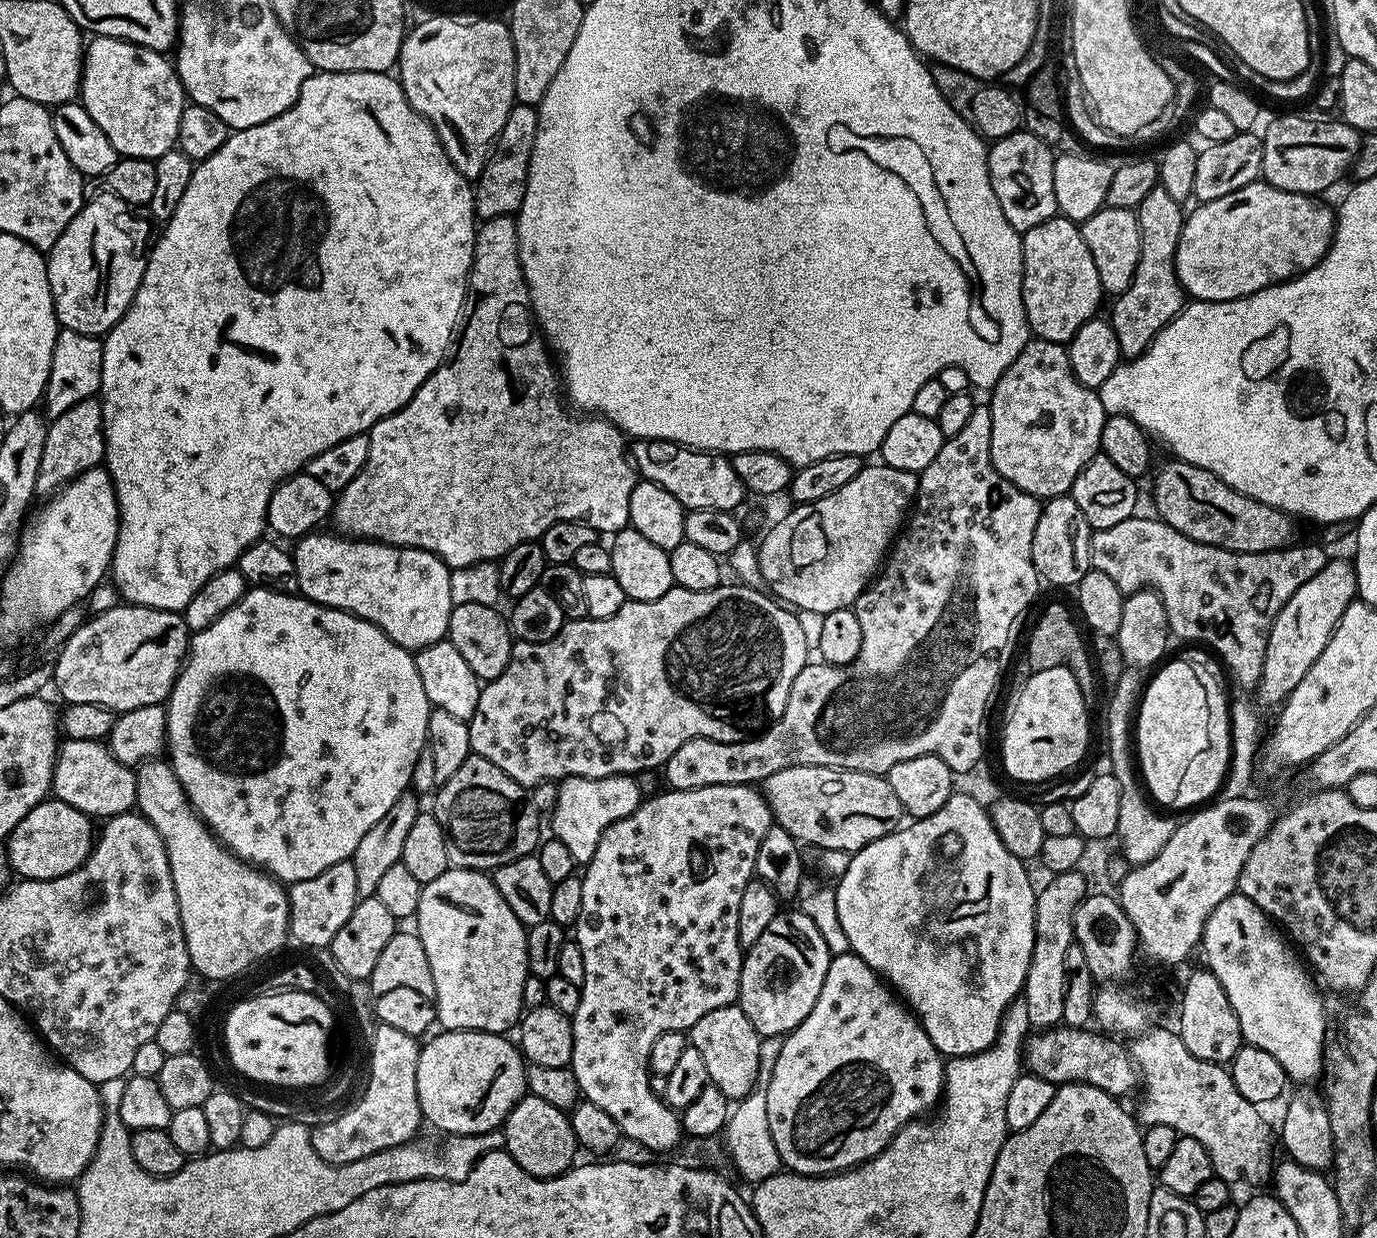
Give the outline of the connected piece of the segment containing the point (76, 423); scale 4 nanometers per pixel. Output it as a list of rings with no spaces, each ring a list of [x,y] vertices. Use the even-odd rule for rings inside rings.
[[[99,399],[78,402],[66,414],[55,417],[48,425],[46,450],[42,450],[42,466],[38,466],[36,496],[51,498],[86,470],[97,467],[104,458],[104,415]]]

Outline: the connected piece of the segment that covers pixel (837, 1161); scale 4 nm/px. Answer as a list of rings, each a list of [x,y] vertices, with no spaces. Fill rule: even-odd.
[[[851,950],[833,955],[826,974],[826,982],[822,986],[822,994],[818,994],[818,1002],[814,1002],[814,1010],[806,1014],[804,1021],[794,1031],[783,1037],[783,1042],[778,1062],[774,1062],[772,1077],[764,1093],[766,1118],[770,1118],[770,1134],[780,1155],[780,1163],[789,1172],[796,1172],[800,1176],[831,1176],[833,1172],[842,1172],[846,1168],[856,1167],[857,1164],[865,1164],[867,1160],[874,1159],[895,1138],[902,1126],[906,1126],[911,1120],[923,1117],[927,1113],[924,1112],[927,1108],[935,1109],[941,1103],[945,1057],[941,1056],[934,1042],[930,1042],[926,1030],[915,1015],[897,999],[893,989]]]

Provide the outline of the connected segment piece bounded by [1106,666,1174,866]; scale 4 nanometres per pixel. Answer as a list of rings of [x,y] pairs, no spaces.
[[[1126,666],[1122,670],[1114,684],[1114,690],[1108,702],[1106,734],[1108,736],[1108,754],[1112,764],[1110,770],[1118,778],[1119,785],[1122,786],[1116,838],[1129,865],[1135,866],[1145,864],[1161,852],[1162,846],[1166,846],[1166,842],[1170,838],[1174,824],[1173,821],[1168,821],[1166,817],[1156,812],[1158,810],[1147,800],[1138,785],[1133,761],[1132,764],[1130,762],[1130,758],[1132,759],[1132,721],[1143,695],[1144,677],[1142,678],[1142,676],[1144,674],[1141,669],[1134,667]]]

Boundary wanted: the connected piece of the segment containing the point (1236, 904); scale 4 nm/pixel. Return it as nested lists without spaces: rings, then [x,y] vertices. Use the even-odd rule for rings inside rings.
[[[1233,894],[1222,898],[1222,902],[1214,906],[1210,918],[1206,918],[1203,952],[1203,963],[1208,971],[1214,974],[1214,978],[1222,982],[1222,990],[1226,990],[1230,1006],[1234,1006],[1234,1014],[1238,1014],[1241,1037],[1248,1042],[1262,1042],[1263,1048],[1274,1054],[1274,1058],[1278,1058],[1289,1081],[1312,1082],[1315,1076],[1317,1079],[1324,1067],[1324,1004],[1312,985],[1313,977],[1309,969],[1302,963],[1297,949],[1289,943],[1285,933],[1277,927],[1272,917],[1254,906],[1254,902],[1250,902],[1250,898],[1245,896]]]

